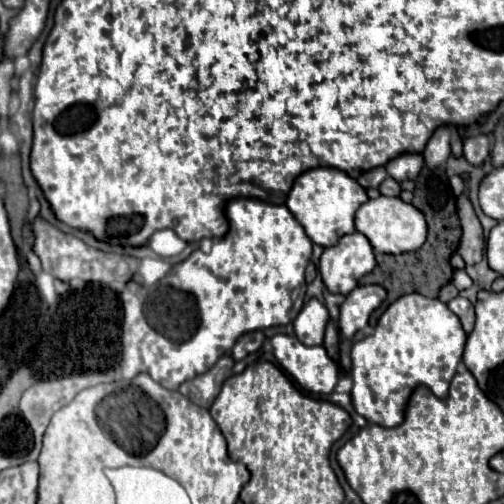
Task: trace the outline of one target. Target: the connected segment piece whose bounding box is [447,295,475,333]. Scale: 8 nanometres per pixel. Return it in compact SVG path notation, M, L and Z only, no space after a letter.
M459 295L459 297L451 299L447 305L449 305L449 309L451 309L459 319L461 319L465 333L469 333L469 331L473 329L473 323L475 323L475 311L473 311L471 301Z

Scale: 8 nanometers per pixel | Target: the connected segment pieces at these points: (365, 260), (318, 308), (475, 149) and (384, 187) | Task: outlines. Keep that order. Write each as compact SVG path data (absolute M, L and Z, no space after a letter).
M355 231L341 235L337 245L325 247L319 259L319 271L325 287L331 293L347 295L357 287L357 279L369 273L377 265L375 251L369 239Z
M311 299L293 321L297 339L303 341L303 345L321 345L327 321L329 321L329 313L325 305L319 303L317 299Z
M487 135L467 137L463 143L463 157L473 165L481 165L489 155L489 149L491 149L491 141Z
M387 177L381 185L379 185L379 191L381 191L381 195L389 195L389 197L397 197L399 193L401 193L401 187L399 187L399 183L393 179L393 177Z

